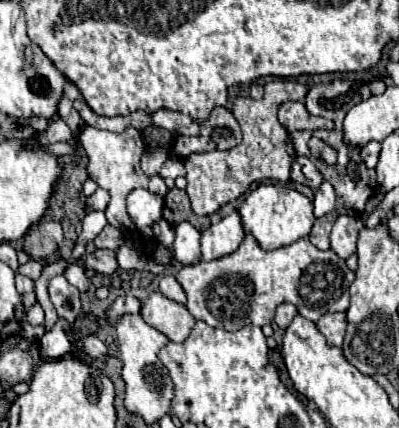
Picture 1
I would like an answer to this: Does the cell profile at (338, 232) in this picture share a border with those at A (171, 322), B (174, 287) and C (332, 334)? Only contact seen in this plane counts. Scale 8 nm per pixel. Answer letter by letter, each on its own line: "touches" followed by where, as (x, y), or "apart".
A: apart
B: apart
C: apart

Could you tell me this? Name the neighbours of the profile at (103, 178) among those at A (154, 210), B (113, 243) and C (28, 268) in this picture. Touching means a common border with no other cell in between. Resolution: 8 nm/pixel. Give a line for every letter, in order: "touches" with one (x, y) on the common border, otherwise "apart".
A: touches (127, 209)
B: touches (119, 230)
C: apart

